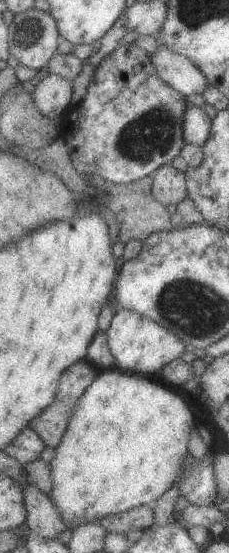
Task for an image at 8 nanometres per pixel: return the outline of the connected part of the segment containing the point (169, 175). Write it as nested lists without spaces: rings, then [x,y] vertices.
[[[164,165],[153,175],[153,194],[157,202],[161,202],[165,206],[178,205],[188,197],[186,173],[177,170],[175,166]]]

